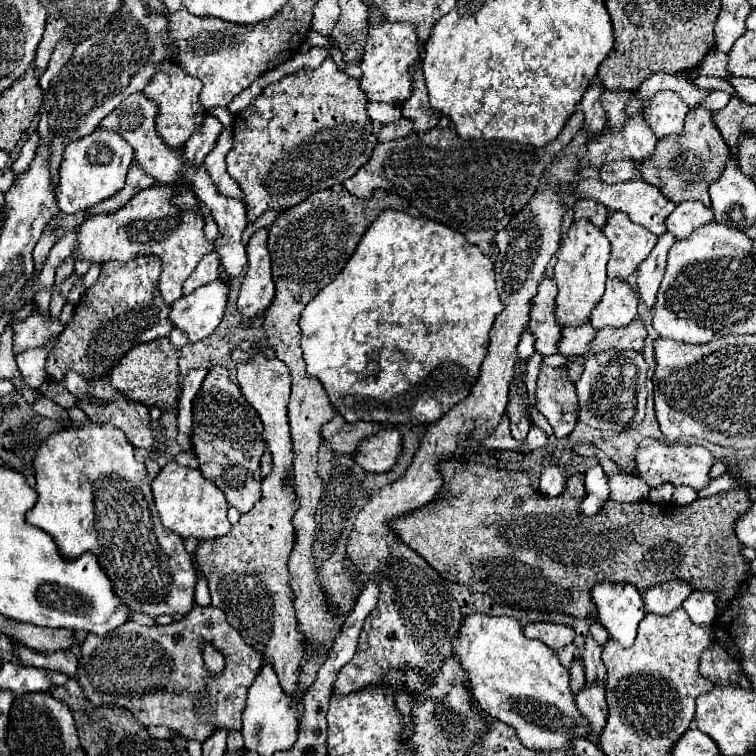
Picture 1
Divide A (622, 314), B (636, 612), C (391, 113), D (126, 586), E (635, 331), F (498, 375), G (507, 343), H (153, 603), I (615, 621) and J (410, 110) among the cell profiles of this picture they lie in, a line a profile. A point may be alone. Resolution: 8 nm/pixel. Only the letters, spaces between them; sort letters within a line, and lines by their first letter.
A
B I
C
D H
E
F G
J

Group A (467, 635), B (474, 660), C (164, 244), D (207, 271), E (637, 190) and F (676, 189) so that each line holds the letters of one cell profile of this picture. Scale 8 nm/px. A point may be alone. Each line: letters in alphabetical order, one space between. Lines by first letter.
A B
C
D
E
F

